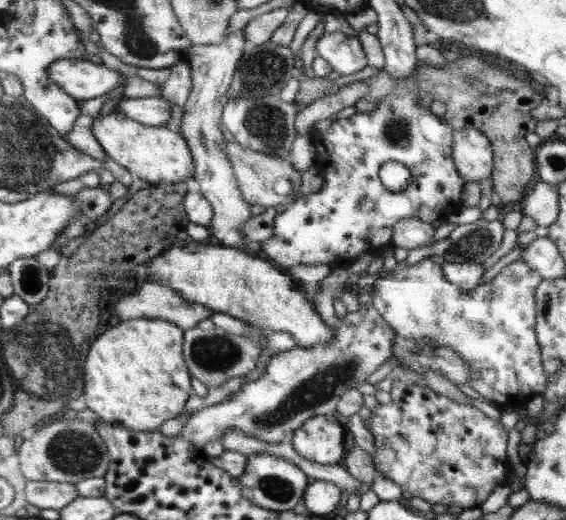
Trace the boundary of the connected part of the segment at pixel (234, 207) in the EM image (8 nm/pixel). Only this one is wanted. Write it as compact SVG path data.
M239 30L233 35L228 35L225 40L220 41L219 43L192 45L187 51L184 51L184 57L187 57L190 62L191 79L193 84L191 93L183 107L184 114L181 118L180 126L182 131L181 135L187 140L195 164L193 179L199 184L199 191L201 191L202 196L205 197L205 200L209 201L209 204L213 208L213 216L209 223L209 227L212 227L213 237L216 239L215 243L223 247L237 249L237 251L242 251L243 253L245 253L244 249L247 247L247 241L245 239L245 234L241 232L241 229L243 229L245 223L250 219L253 219L253 214L251 214L251 205L248 202L245 202L245 199L241 196L241 190L237 188L237 180L233 173L231 162L228 160L228 157L224 152L224 143L227 140L223 137L219 125L222 119L223 109L223 103L221 101L225 92L229 89L235 68L239 63L241 54L246 49L246 43L247 40L244 36L243 30Z

